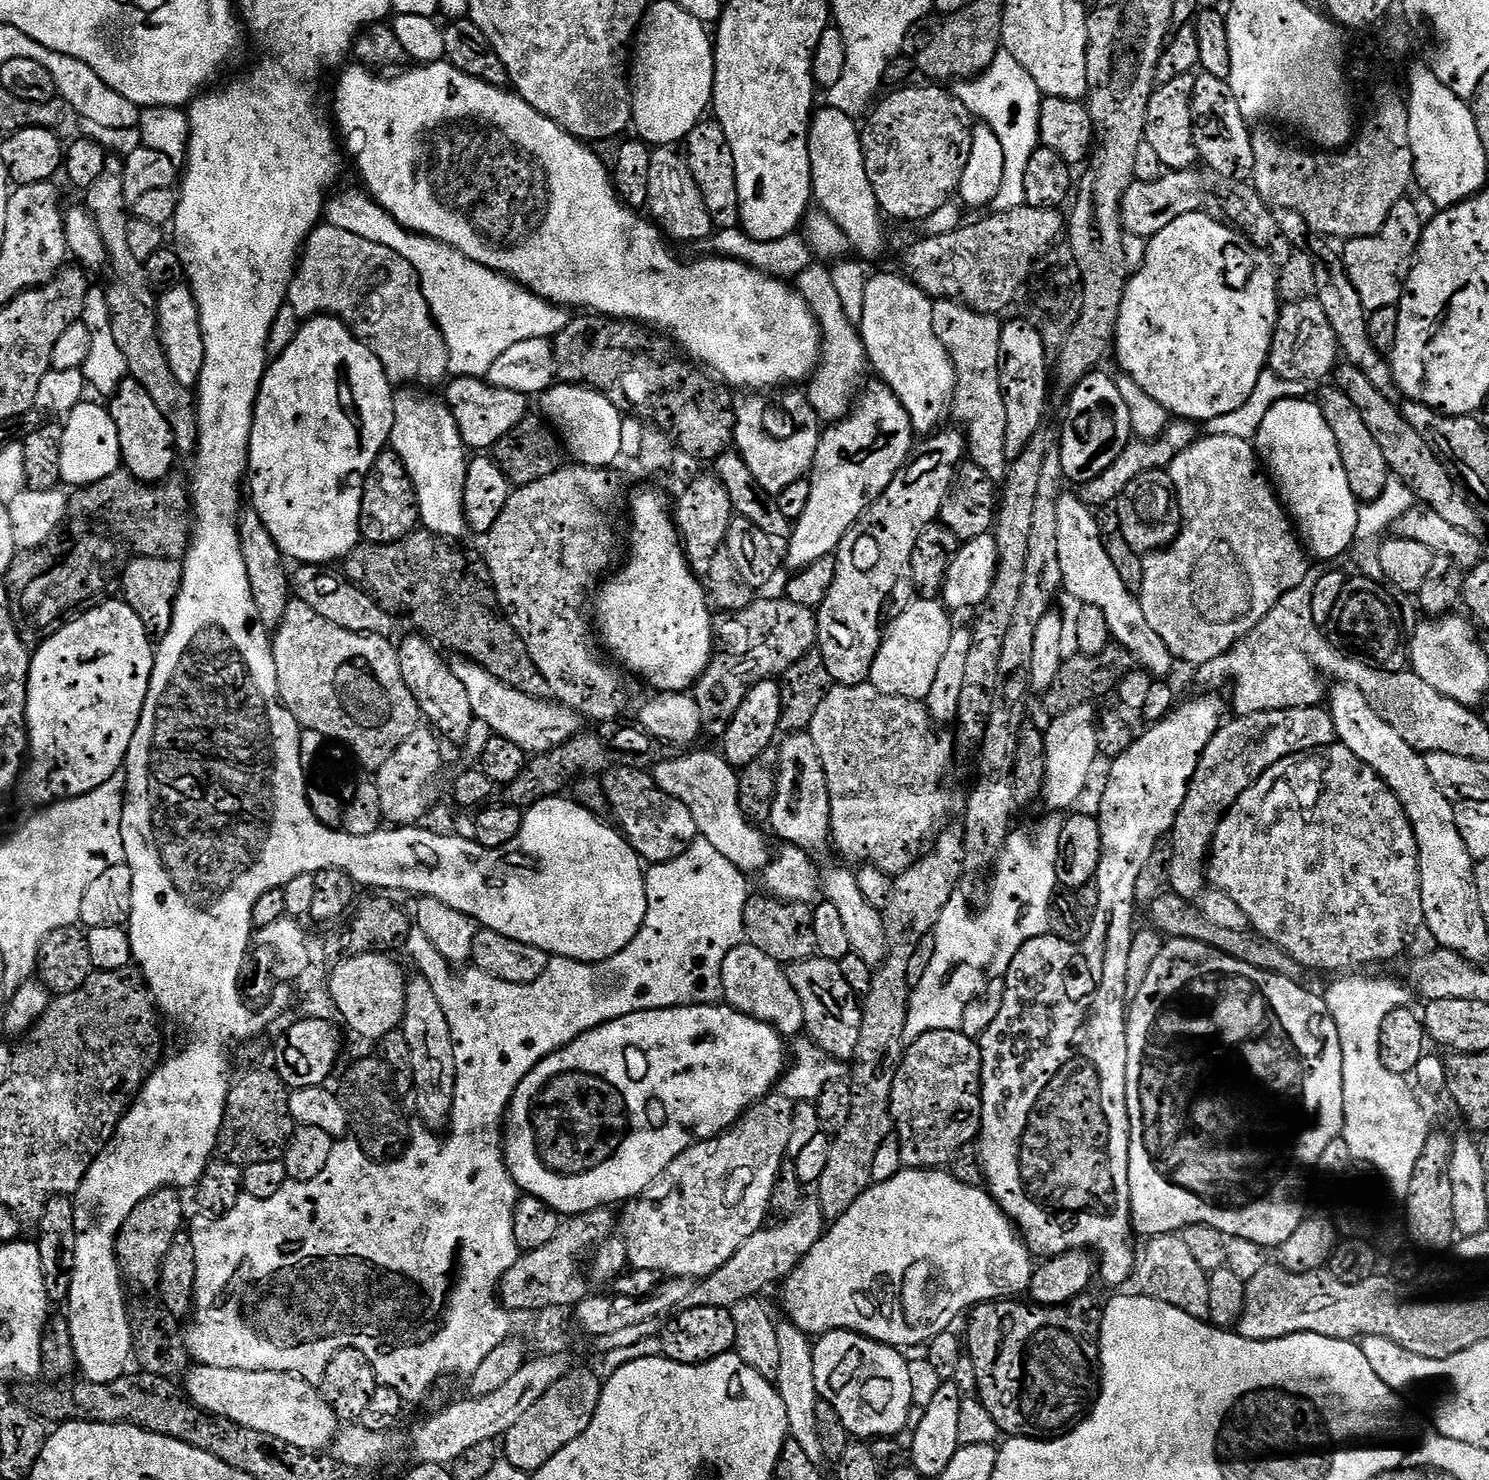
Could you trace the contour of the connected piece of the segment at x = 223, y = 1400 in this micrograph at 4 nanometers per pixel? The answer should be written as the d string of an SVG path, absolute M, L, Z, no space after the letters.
M197 1363L188 1368L182 1380L182 1388L188 1399L202 1411L210 1412L217 1418L241 1424L250 1430L258 1430L262 1434L282 1438L282 1442L290 1442L290 1446L298 1446L307 1452L319 1453L335 1441L338 1431L335 1410L326 1402L323 1392L317 1385L306 1382L301 1376L293 1376L291 1372L234 1370Z

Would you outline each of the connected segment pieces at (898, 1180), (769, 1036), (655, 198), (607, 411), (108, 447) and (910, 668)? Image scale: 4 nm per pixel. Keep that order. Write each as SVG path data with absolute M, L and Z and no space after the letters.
M909 1168L897 1173L889 1181L873 1183L872 1187L863 1192L834 1223L825 1231L822 1239L802 1258L802 1262L783 1281L784 1288L784 1312L787 1319L801 1333L816 1332L857 1332L860 1336L867 1336L870 1340L877 1340L880 1344L891 1344L897 1350L909 1350L927 1345L929 1340L938 1334L949 1331L956 1319L963 1317L965 1313L978 1304L987 1304L1005 1298L1016 1298L1027 1293L1034 1271L1034 1257L1025 1244L1023 1236L1014 1227L1008 1215L998 1207L992 1199L992 1193L983 1187L975 1188L966 1186L966 1182L958 1182L951 1171L929 1170L926 1168Z
M691 1004L688 1008L651 1008L645 1012L635 1012L634 1014L626 1014L617 1020L610 1020L603 1024L601 1028L595 1028L589 1032L584 1032L574 1042L570 1042L564 1048L559 1048L557 1052L551 1052L546 1058L542 1058L542 1062L538 1062L538 1066L534 1066L526 1078L522 1078L522 1082L518 1086L518 1090L514 1090L512 1101L508 1104L506 1113L506 1135L504 1138L504 1157L508 1161L508 1169L512 1171L512 1177L516 1182L517 1188L521 1193L529 1196L536 1196L542 1202L546 1202L554 1209L565 1210L564 1208L572 1208L568 1210L587 1210L589 1208L603 1208L606 1202L604 1200L620 1200L619 1202L627 1202L635 1200L636 1197L644 1195L644 1191L651 1186L659 1176L666 1170L666 1166L670 1166L670 1162L674 1162L674 1158L678 1158L678 1154L682 1154L689 1146L697 1140L709 1140L711 1136L716 1136L720 1132L725 1132L728 1127L737 1120L741 1114L747 1110L757 1100L761 1100L763 1096L769 1095L777 1087L778 1081L786 1068L786 1044L776 1029L763 1024L761 1020L755 1020L753 1016L747 1016L741 1012L737 1012L735 1008L721 1006L720 1004Z
M660 146L652 153L650 190L648 191L646 208L647 211L652 211L650 213L651 219L655 221L661 233L669 241L704 239L707 241L713 235L710 210L706 210L702 190L698 190L698 182L694 182L694 174L690 174L687 159L681 153L679 156L676 150L671 147Z
M553 383L542 394L544 412L542 416L551 424L556 435L560 437L563 447L573 461L588 468L611 469L615 460L621 459L620 451L622 422L624 416L616 409L611 395L597 391L582 384Z
M82 402L69 412L62 434L62 462L60 463L60 479L66 485L83 486L93 484L110 474L121 471L120 443L118 442L118 426L114 426L114 418L107 407L100 404Z
M916 598L891 621L890 628L900 635L900 688L898 695L911 700L927 701L930 685L938 675L938 666L946 655L946 646L954 631L949 609L936 598Z

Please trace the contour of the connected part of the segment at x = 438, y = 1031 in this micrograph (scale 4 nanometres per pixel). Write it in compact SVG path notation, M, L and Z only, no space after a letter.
M423 978L409 979L404 990L404 1048L412 1059L412 1080L416 1083L416 1112L425 1120L427 1127L440 1130L452 1115L452 1103L456 1095L456 1063L450 1034L450 1022L442 1014L440 1000L434 994L430 982Z

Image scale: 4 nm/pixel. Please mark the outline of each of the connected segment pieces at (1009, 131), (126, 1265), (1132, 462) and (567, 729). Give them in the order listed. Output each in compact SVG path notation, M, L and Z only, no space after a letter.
M1002 50L994 58L994 62L990 62L985 72L981 72L975 78L955 81L950 91L967 106L977 121L988 124L1002 142L1002 154L1006 158L1006 174L1002 174L1002 190L998 190L998 194L992 199L991 211L1005 212L1025 207L1026 162L1030 162L1034 150L1041 147L1042 93L1034 78L1030 78L1030 74L1022 70L1022 62L1018 62L1014 54Z
M175 1187L159 1188L150 1198L138 1202L130 1210L130 1218L122 1222L122 1230L116 1235L116 1261L120 1264L123 1279L140 1292L148 1292L160 1282L162 1262L170 1250L170 1242L185 1227L184 1208L180 1205L181 1193Z
M1176 418L1168 423L1166 430L1157 440L1134 438L1126 446L1126 450L1122 450L1122 454L1116 459L1114 466L1110 466L1110 470L1104 470L1102 474L1098 474L1098 478L1083 484L1078 492L1080 499L1093 510L1115 505L1116 501L1120 499L1122 490L1126 490L1126 486L1130 486L1130 482L1134 482L1134 478L1147 472L1171 469L1174 458L1178 458L1178 454L1182 454L1182 450L1186 450L1193 442L1200 439L1201 429L1196 428L1199 427L1193 421Z
M456 658L451 661L451 665L458 682L466 686L473 717L487 722L495 735L510 738L510 742L514 742L514 746L521 748L525 754L549 752L551 748L562 746L568 740L575 740L581 735L582 717L573 708L568 708L552 698L522 694L522 690L506 686L506 682L494 678L494 674L490 674L473 660Z

